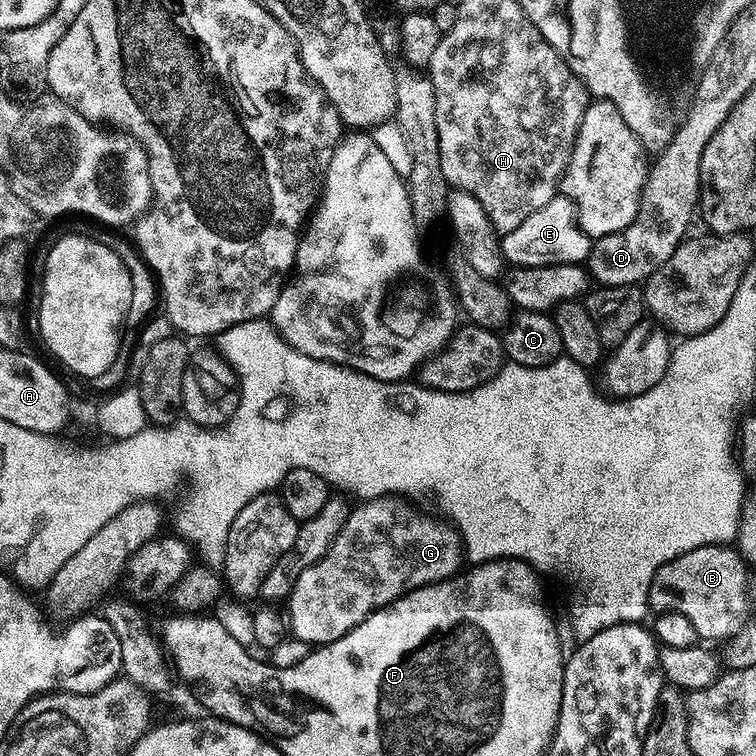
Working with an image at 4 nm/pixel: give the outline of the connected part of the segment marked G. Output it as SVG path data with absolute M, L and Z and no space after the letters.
M394 498L365 500L349 511L330 550L326 550L326 554L318 558L314 566L302 570L298 582L294 582L294 590L286 601L286 628L293 637L309 646L329 644L342 638L342 634L354 630L354 626L363 622L370 613L392 604L399 596L405 596L415 588L446 580L461 571L462 548L459 537L449 525L438 524L426 516L418 516L402 504L405 503Z

